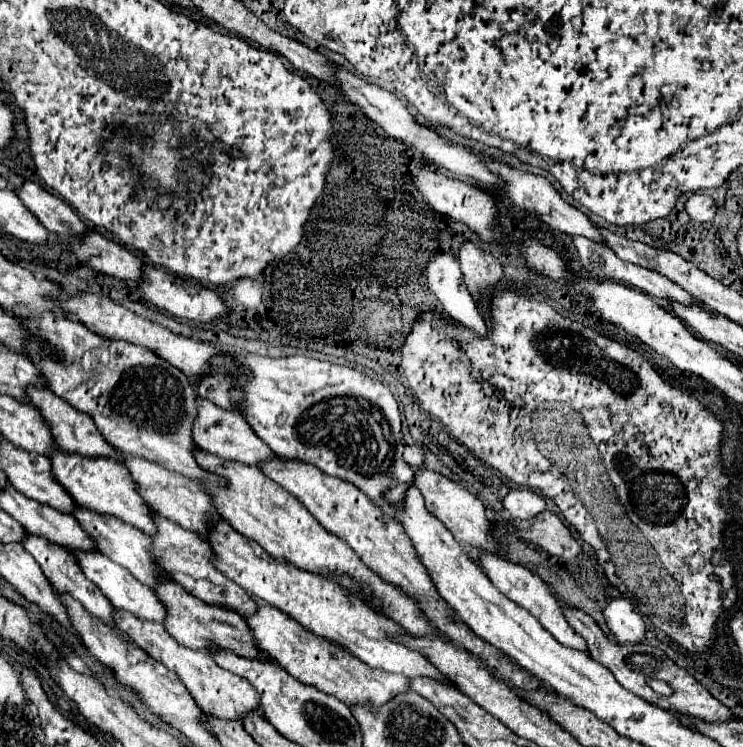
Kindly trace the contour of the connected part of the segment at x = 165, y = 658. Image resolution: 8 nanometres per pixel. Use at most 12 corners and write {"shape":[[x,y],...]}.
{"shape":[[113,609],[133,643],[175,671],[203,711],[241,717],[253,685],[207,649],[173,641],[161,623]]}

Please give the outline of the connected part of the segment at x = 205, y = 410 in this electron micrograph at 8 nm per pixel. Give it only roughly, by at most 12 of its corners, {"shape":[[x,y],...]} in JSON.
{"shape":[[197,397],[191,435],[221,459],[275,457],[239,413]]}

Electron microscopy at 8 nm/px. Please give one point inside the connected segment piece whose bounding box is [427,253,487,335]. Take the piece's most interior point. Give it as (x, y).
(444, 277)

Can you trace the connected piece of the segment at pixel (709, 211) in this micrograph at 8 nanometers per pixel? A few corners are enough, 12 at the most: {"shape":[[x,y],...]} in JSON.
{"shape":[[693,195],[685,211],[695,221],[711,221],[717,205],[709,195]]}

